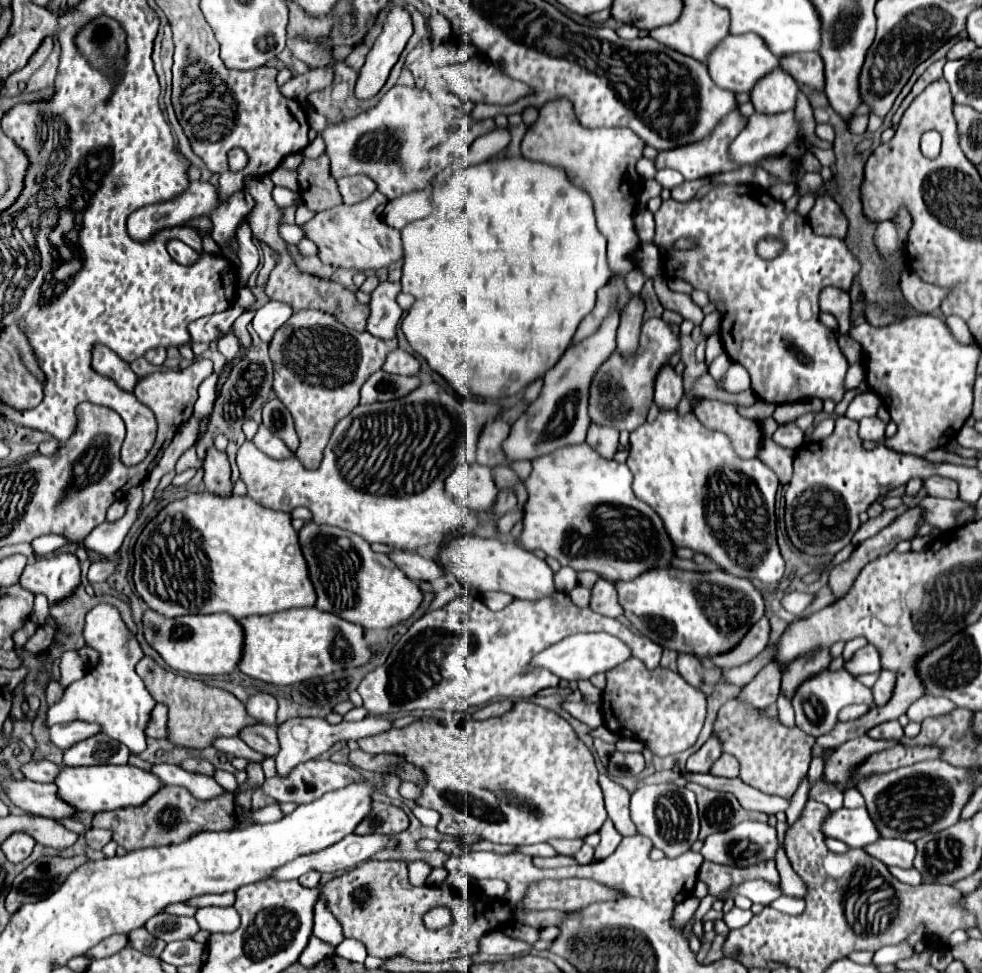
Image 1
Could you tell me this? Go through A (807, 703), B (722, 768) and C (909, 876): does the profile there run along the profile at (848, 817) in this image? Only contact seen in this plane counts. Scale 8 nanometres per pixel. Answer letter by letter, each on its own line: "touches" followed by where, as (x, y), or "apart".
A: apart
B: apart
C: apart

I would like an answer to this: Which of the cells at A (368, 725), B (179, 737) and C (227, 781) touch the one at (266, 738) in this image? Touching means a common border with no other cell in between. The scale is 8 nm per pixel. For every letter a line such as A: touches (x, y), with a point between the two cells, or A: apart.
A: touches (277, 741)
B: touches (245, 726)
C: apart

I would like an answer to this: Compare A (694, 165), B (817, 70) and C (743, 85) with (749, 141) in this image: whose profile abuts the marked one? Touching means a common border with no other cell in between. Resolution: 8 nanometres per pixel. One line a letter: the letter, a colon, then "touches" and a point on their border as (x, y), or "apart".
A: touches (731, 142)
B: apart
C: apart

